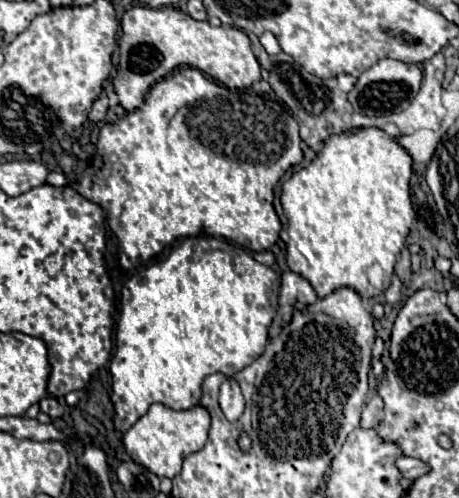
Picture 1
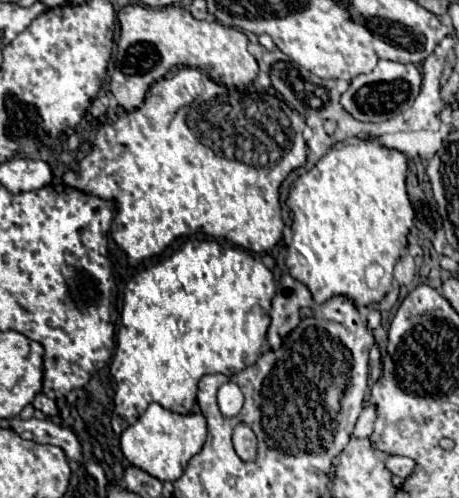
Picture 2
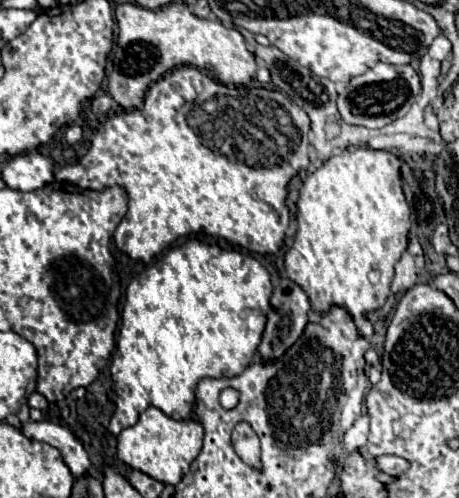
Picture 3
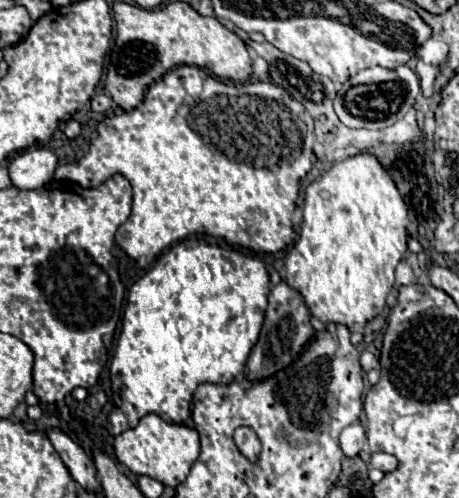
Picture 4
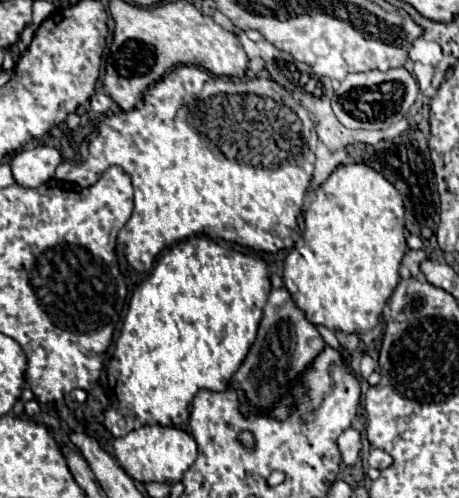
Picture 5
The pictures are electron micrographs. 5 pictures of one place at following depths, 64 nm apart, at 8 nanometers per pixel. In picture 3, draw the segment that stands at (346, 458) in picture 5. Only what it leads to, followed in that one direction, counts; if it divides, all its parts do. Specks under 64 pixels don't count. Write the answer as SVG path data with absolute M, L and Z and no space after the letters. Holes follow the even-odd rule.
M360 416L352 428L346 430L344 438L342 438L342 444L344 444L344 450L348 454L360 450L366 446L366 438L368 438L368 416Z

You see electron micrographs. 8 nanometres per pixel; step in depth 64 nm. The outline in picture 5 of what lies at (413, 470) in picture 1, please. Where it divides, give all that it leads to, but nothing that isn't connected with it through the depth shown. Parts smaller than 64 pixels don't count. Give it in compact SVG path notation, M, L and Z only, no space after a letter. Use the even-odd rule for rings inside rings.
M370 450L370 454L368 454L368 464L370 464L372 468L382 470L382 468L386 468L388 464L392 464L392 458L390 458L390 454L386 454L384 450Z

